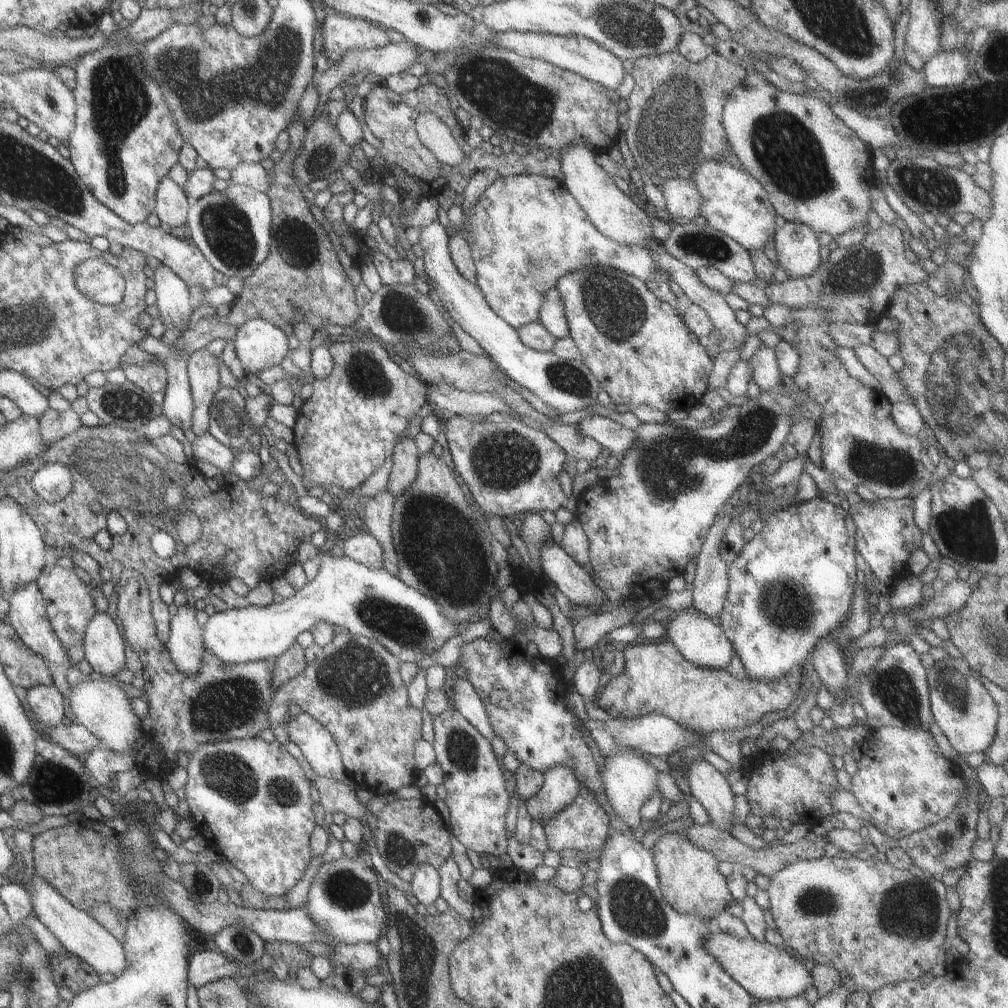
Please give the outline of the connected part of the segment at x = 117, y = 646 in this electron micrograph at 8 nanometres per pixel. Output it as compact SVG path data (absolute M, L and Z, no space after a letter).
M97 611L97 614L87 622L82 636L82 647L83 656L93 672L114 680L115 676L123 668L123 652L125 652L123 649L123 636L118 634L115 622L113 622L107 613Z

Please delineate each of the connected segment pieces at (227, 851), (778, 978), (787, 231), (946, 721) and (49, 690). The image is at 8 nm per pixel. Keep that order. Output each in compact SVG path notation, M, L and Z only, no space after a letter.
M258 735L251 738L215 740L215 742L201 742L191 754L189 754L188 762L185 768L186 783L184 785L185 802L187 803L191 820L195 824L197 833L205 840L207 847L211 848L219 856L223 856L233 868L237 868L243 876L245 882L248 882L257 892L265 894L265 896L284 896L293 886L298 886L307 863L310 859L309 837L315 823L313 822L313 812L311 806L314 802L309 796L309 790L312 780L305 778L301 766L291 757L284 746L277 741L267 742Z
M718 931L703 940L703 948L719 961L719 966L725 970L725 974L733 978L755 1001L772 1001L803 995L803 991L812 986L811 973L807 972L803 964L797 962L794 954L767 941L755 940L751 935L749 938L737 938Z
M785 221L772 239L776 268L780 267L787 278L811 276L821 262L817 236L809 226Z
M933 664L926 673L933 722L937 724L941 734L947 738L953 752L959 755L983 752L995 736L999 715L983 683L972 676L971 672L963 672L961 675L954 669L945 671L943 664Z
M53 684L26 691L25 700L38 726L57 726L63 718L63 698Z

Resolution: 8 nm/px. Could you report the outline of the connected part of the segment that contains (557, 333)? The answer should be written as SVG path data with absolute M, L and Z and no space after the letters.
M554 288L543 294L536 322L539 322L553 338L562 339L568 336L569 328L563 316L563 302L559 292Z

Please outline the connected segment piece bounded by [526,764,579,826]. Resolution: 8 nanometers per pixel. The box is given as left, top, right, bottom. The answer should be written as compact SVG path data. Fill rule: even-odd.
M553 764L543 774L539 792L527 800L526 810L538 824L551 820L563 806L567 806L579 792L579 783L573 770L565 764Z

